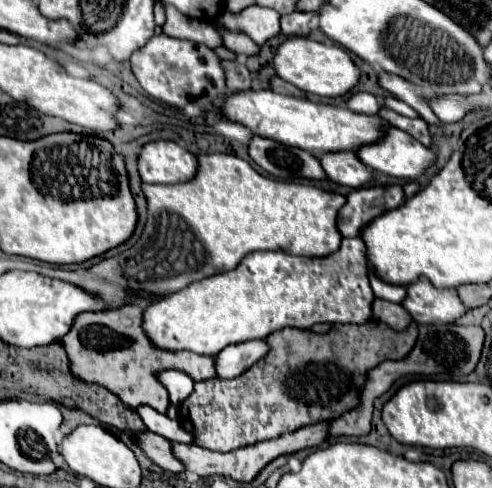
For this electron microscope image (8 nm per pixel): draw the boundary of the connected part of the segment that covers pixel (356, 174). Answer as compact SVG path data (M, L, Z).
M351 150L327 152L327 154L319 156L319 162L321 162L327 178L337 184L361 188L373 180L371 170L367 170L367 166Z

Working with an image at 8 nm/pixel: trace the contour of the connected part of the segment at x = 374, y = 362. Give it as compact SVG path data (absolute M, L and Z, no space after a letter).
M369 320L367 324L333 324L325 334L313 334L309 330L299 328L283 328L275 334L267 336L271 346L269 354L259 360L251 370L243 372L237 378L223 380L211 378L203 382L195 382L195 390L181 404L179 414L185 420L185 408L189 408L189 420L193 424L195 444L215 452L231 452L241 446L249 446L253 442L263 442L271 438L279 438L281 434L295 432L303 426L311 426L317 422L331 422L345 412L361 406L361 390L367 380L367 372L379 366L385 360L403 360L415 346L417 340L417 324L411 322L407 330L397 332L379 320Z

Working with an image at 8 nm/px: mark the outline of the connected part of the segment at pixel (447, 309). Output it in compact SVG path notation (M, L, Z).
M419 278L419 282L411 282L411 286L407 286L403 308L417 324L455 322L467 312L457 290L439 290L431 286L427 278Z

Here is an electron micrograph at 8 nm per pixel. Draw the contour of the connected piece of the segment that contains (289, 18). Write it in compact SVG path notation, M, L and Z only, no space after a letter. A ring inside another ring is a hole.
M295 12L290 15L281 16L281 31L286 36L307 35L310 32L309 21L316 15L316 12Z

